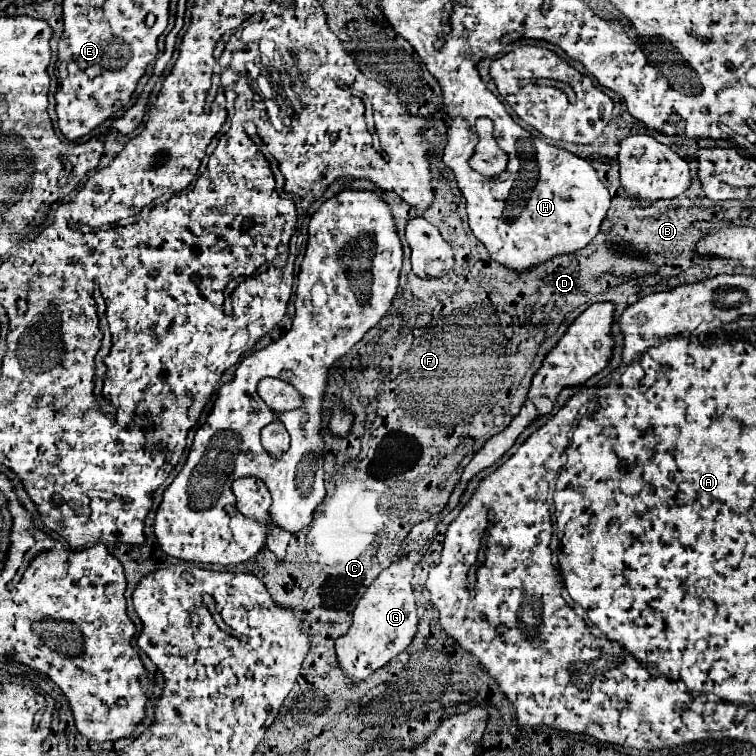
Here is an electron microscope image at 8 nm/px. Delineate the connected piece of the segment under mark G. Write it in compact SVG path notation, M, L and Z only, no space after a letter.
M401 551L401 555L387 569L383 569L379 577L367 587L355 607L351 629L347 631L347 635L335 641L339 665L355 683L381 669L385 663L405 651L405 647L416 634L417 606L411 589L411 579L413 567L415 563L419 563L419 559L421 553Z

